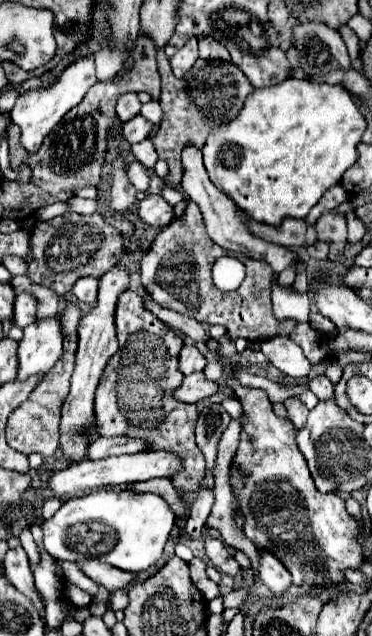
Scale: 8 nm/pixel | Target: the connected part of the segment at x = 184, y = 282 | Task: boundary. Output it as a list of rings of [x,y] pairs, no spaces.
[[[187,201],[187,211],[181,219],[175,219],[169,227],[165,227],[149,247],[149,253],[141,259],[141,285],[145,291],[165,309],[179,311],[181,315],[193,317],[199,323],[207,325],[223,325],[229,331],[231,339],[249,339],[249,341],[267,341],[275,335],[289,335],[295,327],[293,321],[275,321],[271,309],[271,283],[273,271],[265,261],[253,261],[245,255],[235,255],[245,267],[247,277],[243,279],[241,287],[233,293],[223,293],[215,287],[211,279],[213,263],[229,255],[231,251],[223,251],[215,245],[205,227],[201,211],[195,203]]]

